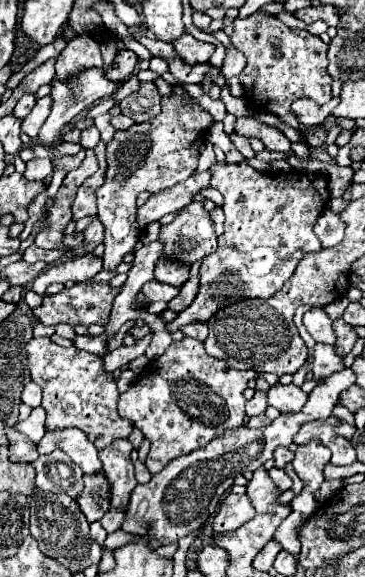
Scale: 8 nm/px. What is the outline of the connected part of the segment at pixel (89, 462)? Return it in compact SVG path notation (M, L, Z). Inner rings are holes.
M71 427L71 429L61 429L61 431L47 431L45 437L37 443L37 449L41 455L51 453L55 449L65 449L65 453L81 465L83 473L103 473L101 459L97 455L97 447L81 433L81 429Z

